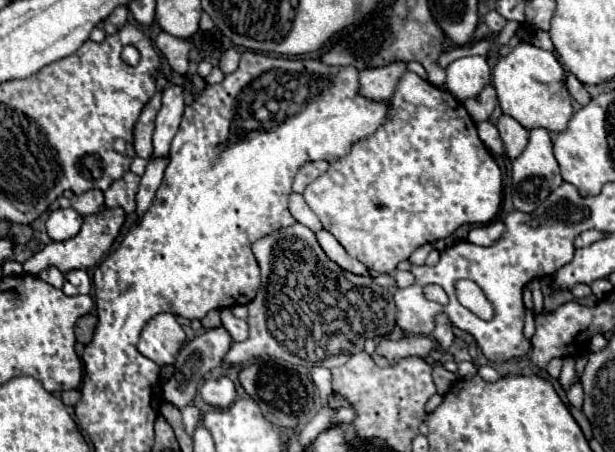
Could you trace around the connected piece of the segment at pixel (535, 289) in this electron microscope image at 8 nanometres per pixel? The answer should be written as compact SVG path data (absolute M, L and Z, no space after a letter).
M539 280L531 282L529 288L533 292L533 310L535 310L535 314L541 314L543 312L543 294L541 294L541 288L539 288Z

